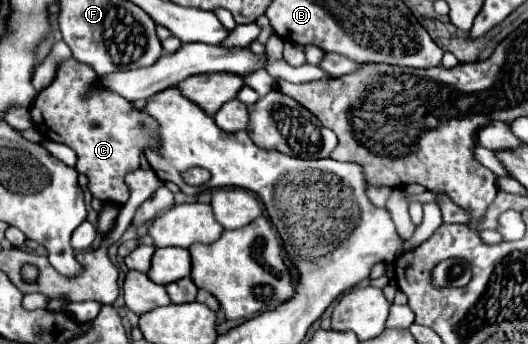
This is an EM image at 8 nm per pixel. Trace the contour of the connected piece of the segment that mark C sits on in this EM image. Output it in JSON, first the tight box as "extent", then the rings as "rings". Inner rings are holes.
{"extent":[30,59,159,205],"rings":[[[76,59],[60,63],[54,73],[52,89],[38,93],[34,105],[30,107],[30,115],[42,137],[64,143],[76,151],[78,161],[74,169],[88,177],[88,189],[94,197],[124,205],[130,197],[124,175],[140,167],[140,153],[144,153],[144,149],[158,150],[159,134],[146,133],[148,129],[158,131],[158,122],[144,111],[136,111],[130,101],[110,91],[94,91],[94,95],[86,99],[86,91],[90,91],[98,79],[100,77],[86,63]]]}

